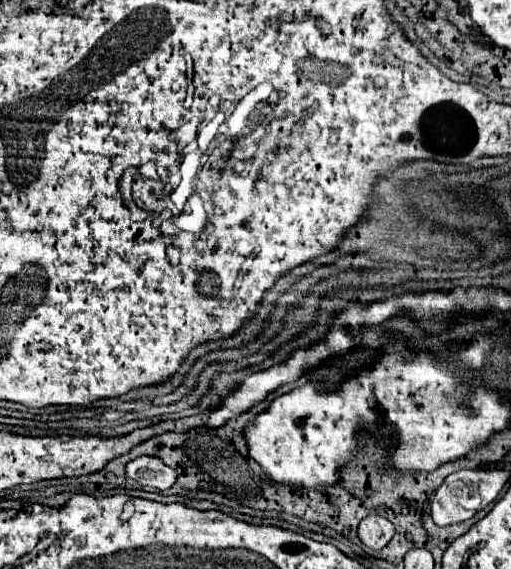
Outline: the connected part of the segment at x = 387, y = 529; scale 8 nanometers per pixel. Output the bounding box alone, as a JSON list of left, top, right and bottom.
[357,515,393,550]

